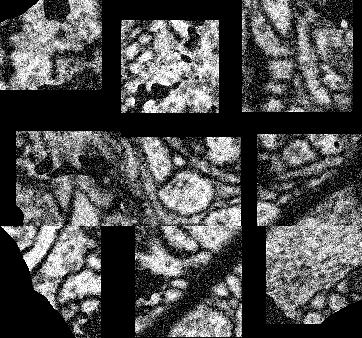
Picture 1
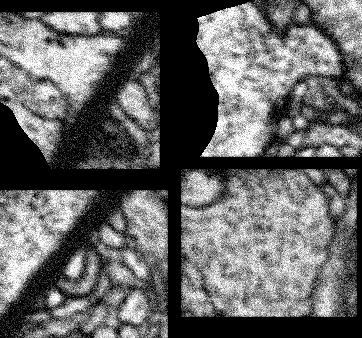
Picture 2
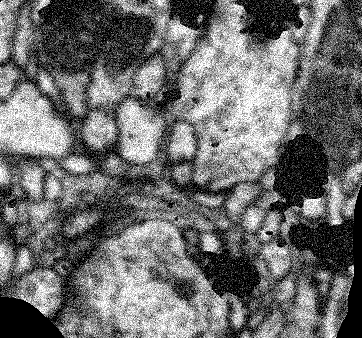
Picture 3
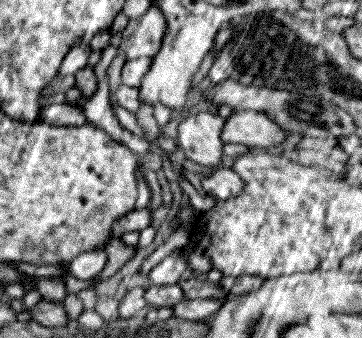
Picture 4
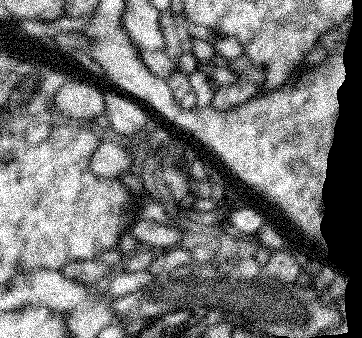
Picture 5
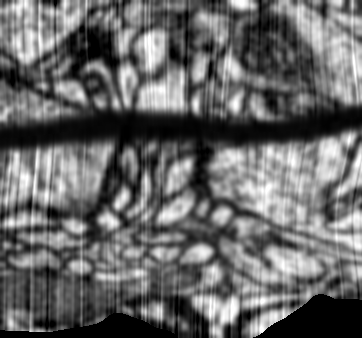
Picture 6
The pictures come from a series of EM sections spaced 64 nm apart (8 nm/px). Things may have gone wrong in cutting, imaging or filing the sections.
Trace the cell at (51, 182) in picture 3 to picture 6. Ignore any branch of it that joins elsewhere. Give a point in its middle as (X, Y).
(152, 47)

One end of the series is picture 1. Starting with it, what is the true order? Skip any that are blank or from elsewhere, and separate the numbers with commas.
1, 6, 5, 4, 2, 3

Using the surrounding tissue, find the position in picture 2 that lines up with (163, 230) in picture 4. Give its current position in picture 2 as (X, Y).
(51, 333)

